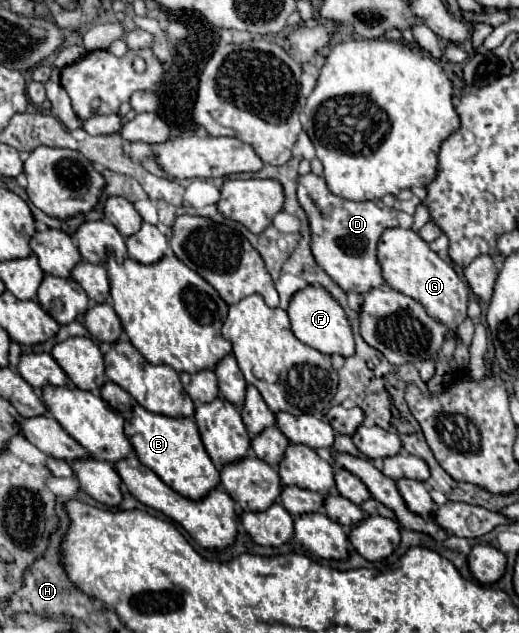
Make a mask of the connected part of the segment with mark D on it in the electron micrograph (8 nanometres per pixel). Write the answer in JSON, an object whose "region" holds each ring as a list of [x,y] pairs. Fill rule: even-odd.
{"region":[[[308,173],[298,179],[298,201],[308,215],[312,229],[312,253],[318,265],[344,289],[366,293],[384,285],[382,269],[376,259],[376,245],[384,229],[396,227],[396,209],[376,201],[348,201],[328,191],[320,175]]]}

